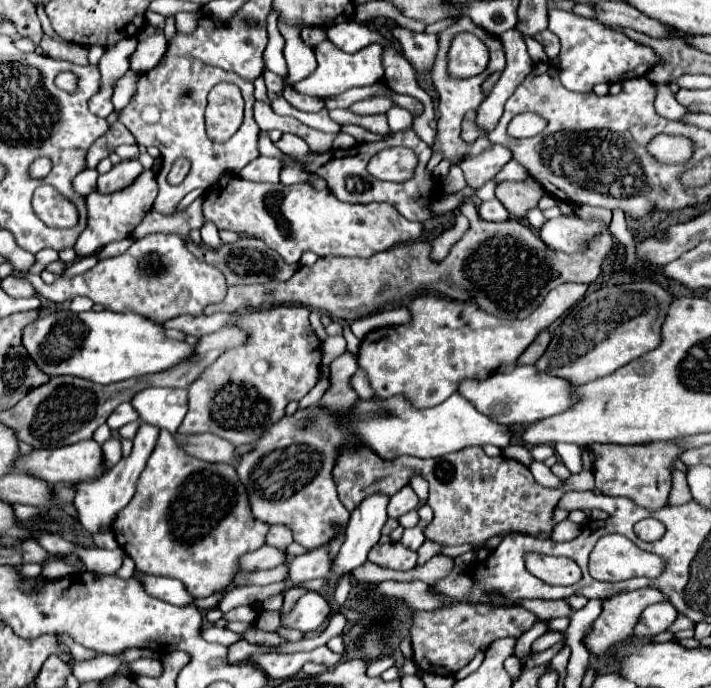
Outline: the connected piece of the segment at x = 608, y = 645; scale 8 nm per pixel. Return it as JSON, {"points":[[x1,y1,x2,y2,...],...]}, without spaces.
{"points":[[644,587,644,589,634,589,628,593,618,593,616,597,610,597,608,601,604,601,604,609,600,613,600,617,592,623,590,633,582,639,584,647,594,653,594,655,608,655,612,653,620,643,628,641,632,637,634,625,640,619,640,613,652,605,652,603,660,603,660,601,668,601,668,597,664,597,656,587]]}

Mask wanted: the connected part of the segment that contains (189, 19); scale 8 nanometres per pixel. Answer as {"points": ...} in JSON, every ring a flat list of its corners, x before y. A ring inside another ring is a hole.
{"points":[[198,11,198,13,176,13,174,19,176,19,176,29,178,29,178,33,184,33,184,35,192,33,192,31,198,27,198,21,200,21,202,17,204,17,202,11]]}

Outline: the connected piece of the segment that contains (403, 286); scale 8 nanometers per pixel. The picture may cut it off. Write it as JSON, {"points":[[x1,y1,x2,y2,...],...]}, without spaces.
{"points":[[463,203,460,206,462,214,468,215,470,229,462,235,462,239,452,247,450,255,434,263,428,259,428,243,426,241,414,241,414,243,402,243,400,247,392,247,388,251,380,251,368,259,362,257,320,257,312,269,310,267,300,267,288,281,268,281,260,285,236,285,228,287,228,295,222,303,212,305,212,311,248,311,258,309,258,307,272,307,272,305,304,305,310,309,322,309,328,311,332,317,342,319,342,321,354,321,372,315,374,311,382,309,386,303,400,303,402,299,418,293,418,291,430,291,430,293,440,293,448,299,456,301,472,301,486,313,492,313,502,319,524,319,528,317,560,283,592,283,600,275,600,267,606,261,606,257,612,251,612,235,605,229,596,241,592,241,590,249,584,253,562,253,556,251,544,241,540,241,540,235,528,227,526,223,520,221,504,221,504,223,490,223,484,221,478,213,477,207,473,203]]}

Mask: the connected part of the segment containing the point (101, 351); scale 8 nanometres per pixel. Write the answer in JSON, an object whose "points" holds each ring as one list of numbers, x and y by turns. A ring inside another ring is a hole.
{"points":[[48,313,24,329,22,341,28,355,44,373,74,375,100,385,162,373,164,369,172,369,194,355,194,345,166,337,160,323,140,313]]}

